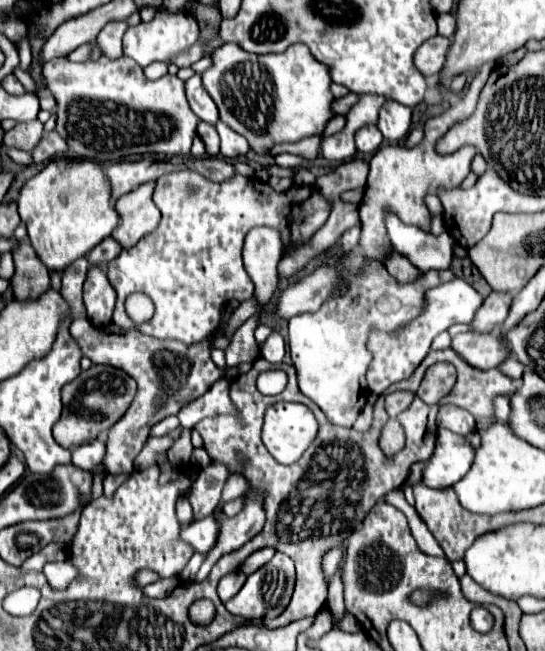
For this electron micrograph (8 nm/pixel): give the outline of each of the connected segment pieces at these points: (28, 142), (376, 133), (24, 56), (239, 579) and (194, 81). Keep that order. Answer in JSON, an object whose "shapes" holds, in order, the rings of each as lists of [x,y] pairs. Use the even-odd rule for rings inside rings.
{"shapes":[[[[40,120],[18,122],[10,132],[4,134],[4,146],[14,146],[30,152],[30,148],[34,148],[40,142],[42,132],[44,132],[44,126]]],[[[374,124],[364,126],[364,128],[360,128],[360,132],[356,132],[356,148],[358,148],[358,152],[372,154],[380,146],[382,146],[382,134]]],[[[25,37],[16,43],[16,47],[20,58],[20,68],[27,71],[32,63],[32,51],[29,40]]],[[[237,570],[224,576],[218,583],[217,593],[223,603],[234,597],[242,588],[247,576],[241,571]]],[[[194,74],[190,80],[186,80],[186,96],[188,96],[192,112],[200,120],[204,120],[208,124],[216,124],[220,120],[218,118],[218,108],[216,108],[214,100],[208,96],[208,92],[202,86],[200,74]]]]}

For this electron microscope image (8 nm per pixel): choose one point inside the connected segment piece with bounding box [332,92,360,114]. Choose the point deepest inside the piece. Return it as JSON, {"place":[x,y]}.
{"place":[341,105]}

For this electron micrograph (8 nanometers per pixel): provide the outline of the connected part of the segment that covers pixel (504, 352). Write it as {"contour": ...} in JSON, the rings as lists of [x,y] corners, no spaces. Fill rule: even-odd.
{"contour":[[[464,332],[452,338],[452,348],[474,368],[490,370],[498,368],[502,362],[510,358],[508,346],[496,338],[494,334],[478,334],[478,332]]]}

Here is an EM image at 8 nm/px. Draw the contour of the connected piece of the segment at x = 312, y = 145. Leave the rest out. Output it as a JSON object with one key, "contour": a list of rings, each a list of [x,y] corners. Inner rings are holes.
{"contour":[[[316,134],[316,136],[306,136],[294,144],[278,144],[272,148],[272,154],[282,154],[282,152],[288,152],[288,154],[296,154],[296,156],[302,156],[304,160],[314,160],[318,158],[320,154],[320,142],[322,142],[322,134]]]}

